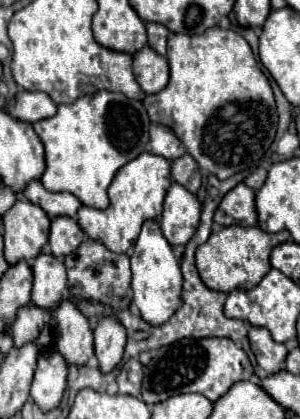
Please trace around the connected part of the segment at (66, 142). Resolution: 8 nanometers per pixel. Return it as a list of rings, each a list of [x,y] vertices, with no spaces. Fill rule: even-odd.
[[[100,91],[82,95],[74,103],[58,105],[58,113],[34,123],[46,149],[46,169],[40,177],[48,191],[68,191],[84,205],[106,209],[108,185],[116,171],[140,153],[148,151],[148,117],[122,93]]]

